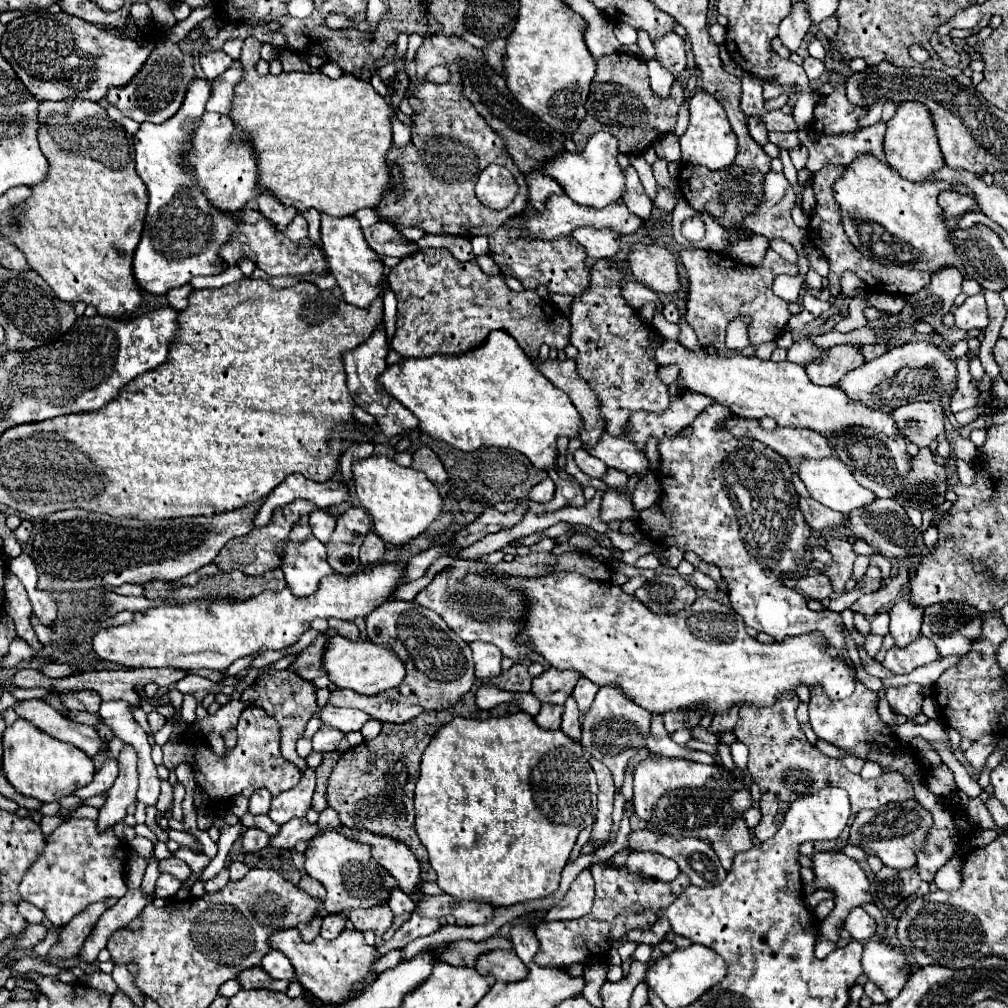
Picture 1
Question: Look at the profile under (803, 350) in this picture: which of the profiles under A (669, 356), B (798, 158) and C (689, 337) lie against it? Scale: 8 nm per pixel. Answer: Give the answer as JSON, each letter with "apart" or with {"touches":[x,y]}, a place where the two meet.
{"A":{"touches":[796,363]},"B":"apart","C":"apart"}

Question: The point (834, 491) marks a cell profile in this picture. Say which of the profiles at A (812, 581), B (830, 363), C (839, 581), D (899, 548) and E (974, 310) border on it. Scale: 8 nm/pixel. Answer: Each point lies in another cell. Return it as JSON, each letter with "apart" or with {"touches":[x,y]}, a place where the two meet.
{"A":"apart","B":"apart","C":"apart","D":{"touches":[860,507]},"E":"apart"}

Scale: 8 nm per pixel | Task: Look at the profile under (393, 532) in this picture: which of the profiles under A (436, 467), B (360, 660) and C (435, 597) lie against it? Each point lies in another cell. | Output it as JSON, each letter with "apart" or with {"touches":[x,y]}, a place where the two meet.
{"A":{"touches":[425,476]},"B":"apart","C":"apart"}

